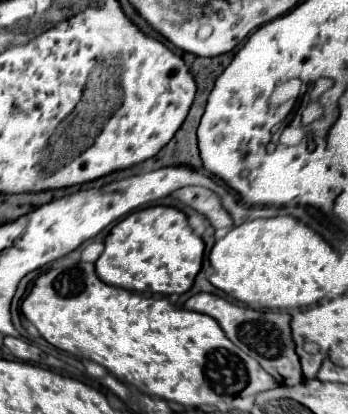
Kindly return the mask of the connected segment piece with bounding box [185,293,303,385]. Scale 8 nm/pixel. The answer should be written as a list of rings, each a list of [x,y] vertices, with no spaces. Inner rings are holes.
[[[197,293],[185,301],[185,309],[205,313],[213,317],[225,335],[249,357],[253,357],[269,375],[281,377],[281,383],[285,385],[297,385],[303,381],[301,365],[295,355],[295,345],[291,341],[291,331],[289,331],[289,313],[279,313],[279,311],[255,311],[249,307],[239,307],[235,303],[225,301],[223,297],[217,297],[213,293]]]

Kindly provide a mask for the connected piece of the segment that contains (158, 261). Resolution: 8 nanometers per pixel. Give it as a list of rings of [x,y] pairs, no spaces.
[[[165,205],[139,209],[121,219],[105,237],[105,251],[95,261],[101,281],[127,291],[149,291],[159,295],[187,293],[201,269],[205,243],[187,225],[183,211]]]

